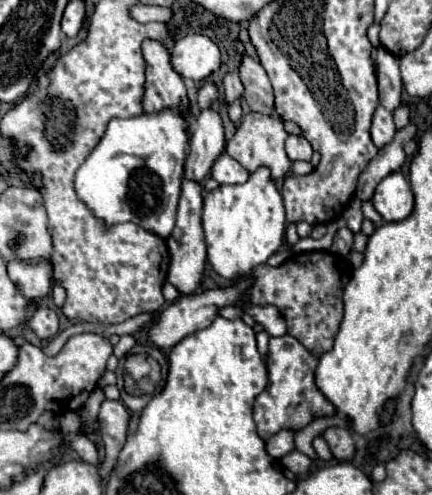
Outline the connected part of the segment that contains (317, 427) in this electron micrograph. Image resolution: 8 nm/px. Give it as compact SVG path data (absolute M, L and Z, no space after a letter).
M333 415L333 417L319 417L319 419L313 419L309 425L305 425L303 429L299 429L295 433L295 449L309 455L313 461L317 459L317 455L313 453L313 447L311 447L311 441L313 437L321 435L323 429L331 427L331 425L347 425L347 419L343 415Z

